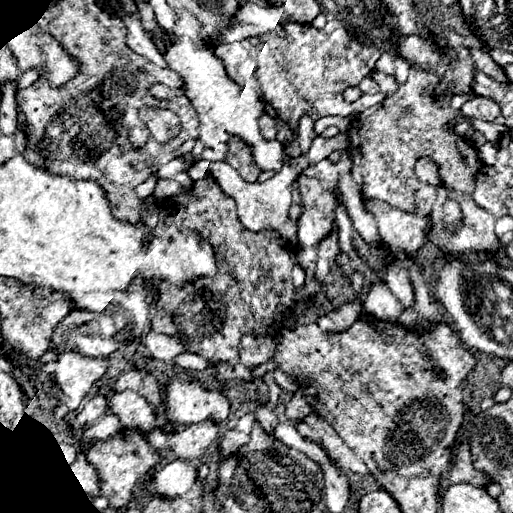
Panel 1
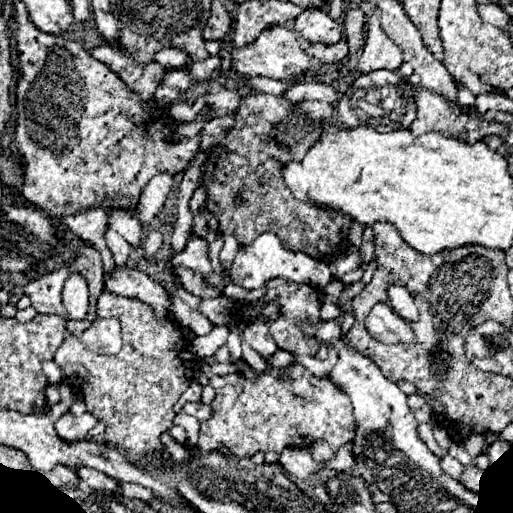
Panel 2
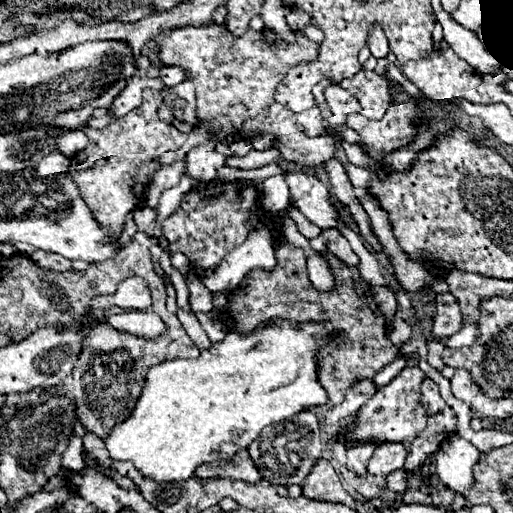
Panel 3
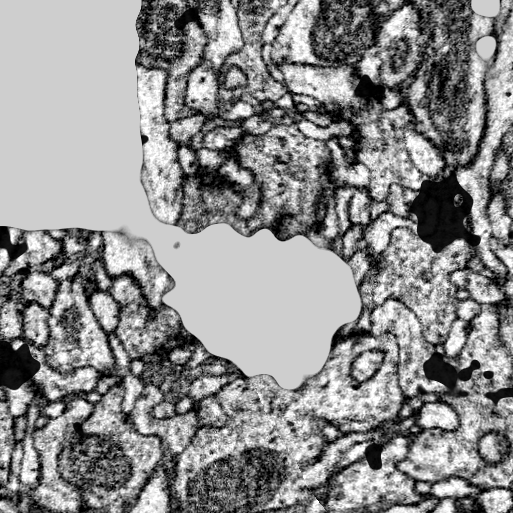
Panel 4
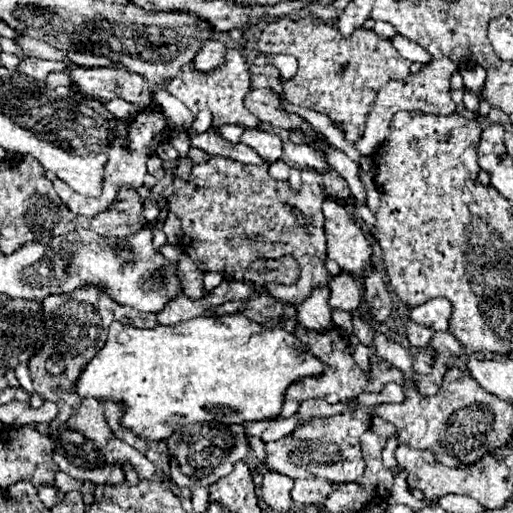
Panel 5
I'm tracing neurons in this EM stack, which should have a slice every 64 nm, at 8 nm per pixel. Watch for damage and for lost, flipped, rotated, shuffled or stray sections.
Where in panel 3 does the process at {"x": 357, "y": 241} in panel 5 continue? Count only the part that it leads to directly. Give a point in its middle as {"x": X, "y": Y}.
{"x": 312, "y": 197}

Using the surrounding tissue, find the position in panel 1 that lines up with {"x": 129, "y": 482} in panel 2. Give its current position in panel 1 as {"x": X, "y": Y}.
{"x": 446, "y": 42}

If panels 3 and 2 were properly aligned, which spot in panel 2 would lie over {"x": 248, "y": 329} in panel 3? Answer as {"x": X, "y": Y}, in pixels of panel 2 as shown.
{"x": 327, "y": 212}

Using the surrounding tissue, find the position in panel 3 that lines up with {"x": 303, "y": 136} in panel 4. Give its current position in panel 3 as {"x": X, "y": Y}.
{"x": 176, "y": 214}

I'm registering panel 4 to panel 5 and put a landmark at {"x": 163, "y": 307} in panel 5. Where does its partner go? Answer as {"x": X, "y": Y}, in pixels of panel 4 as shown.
{"x": 186, "y": 117}

